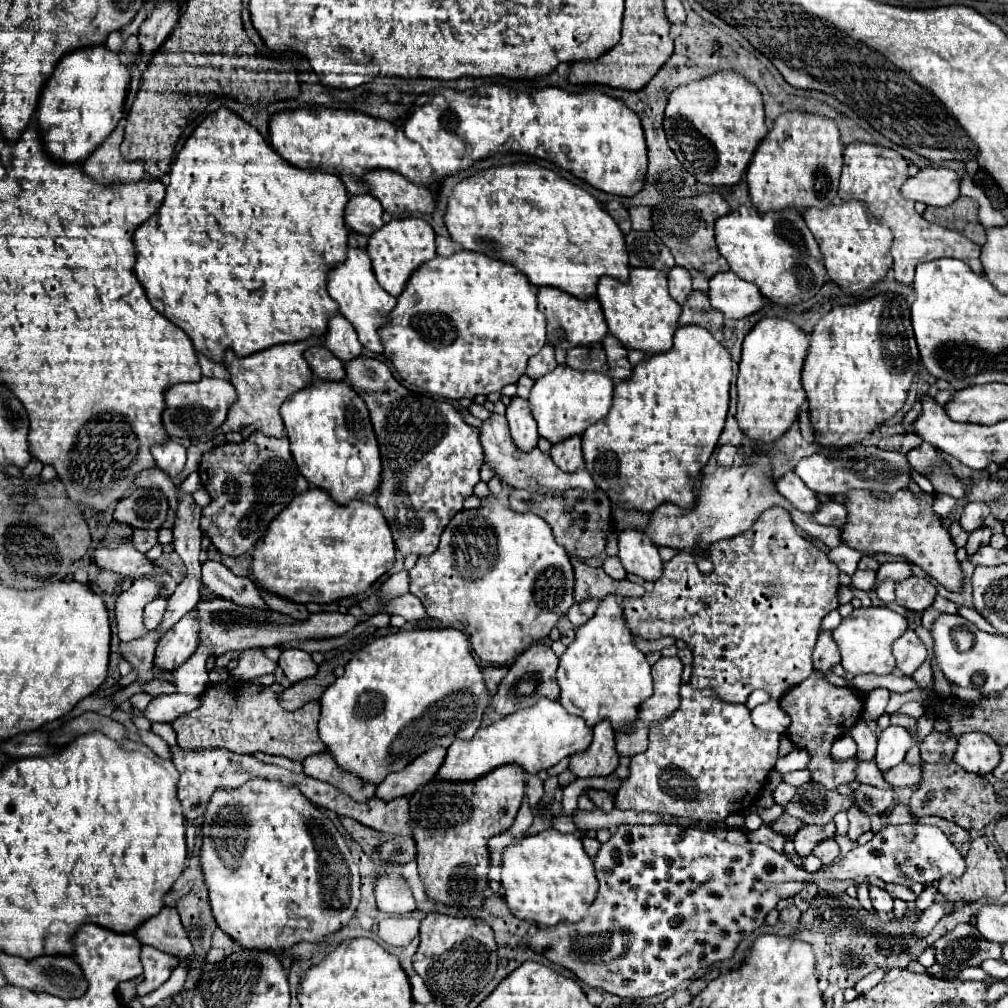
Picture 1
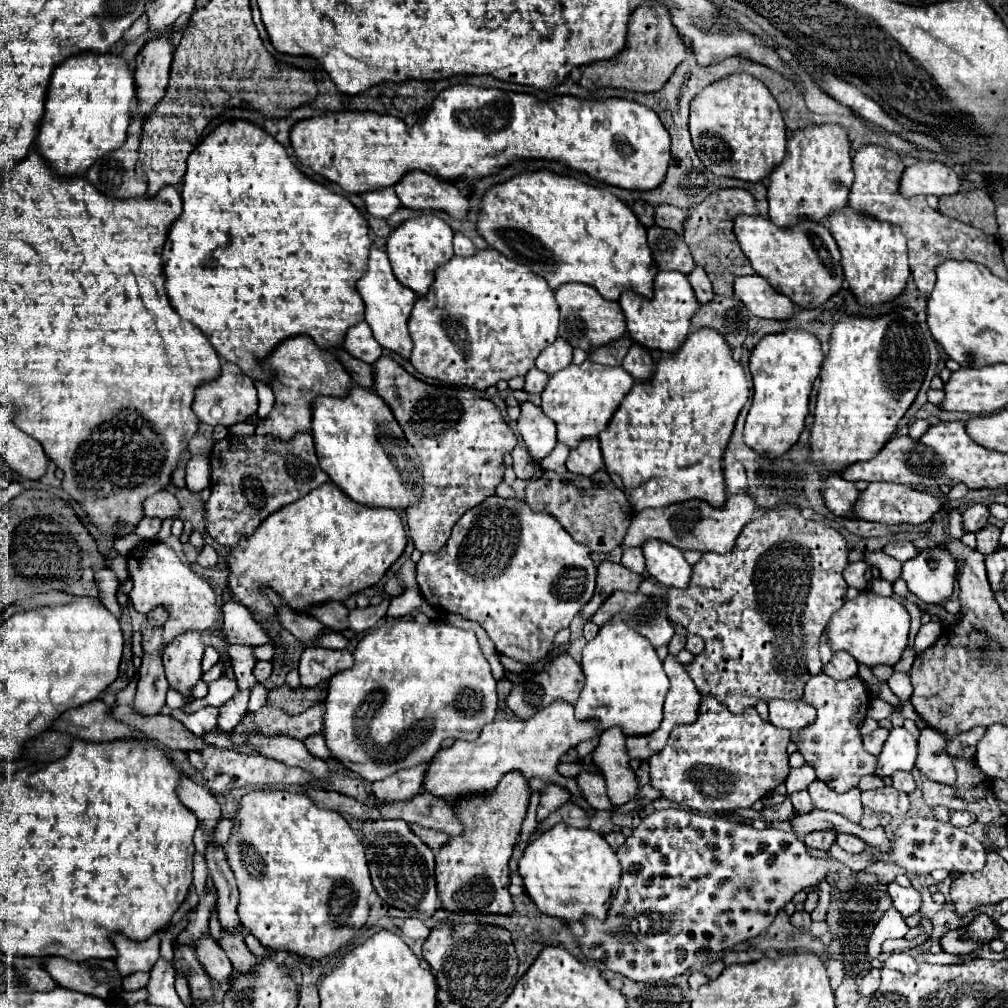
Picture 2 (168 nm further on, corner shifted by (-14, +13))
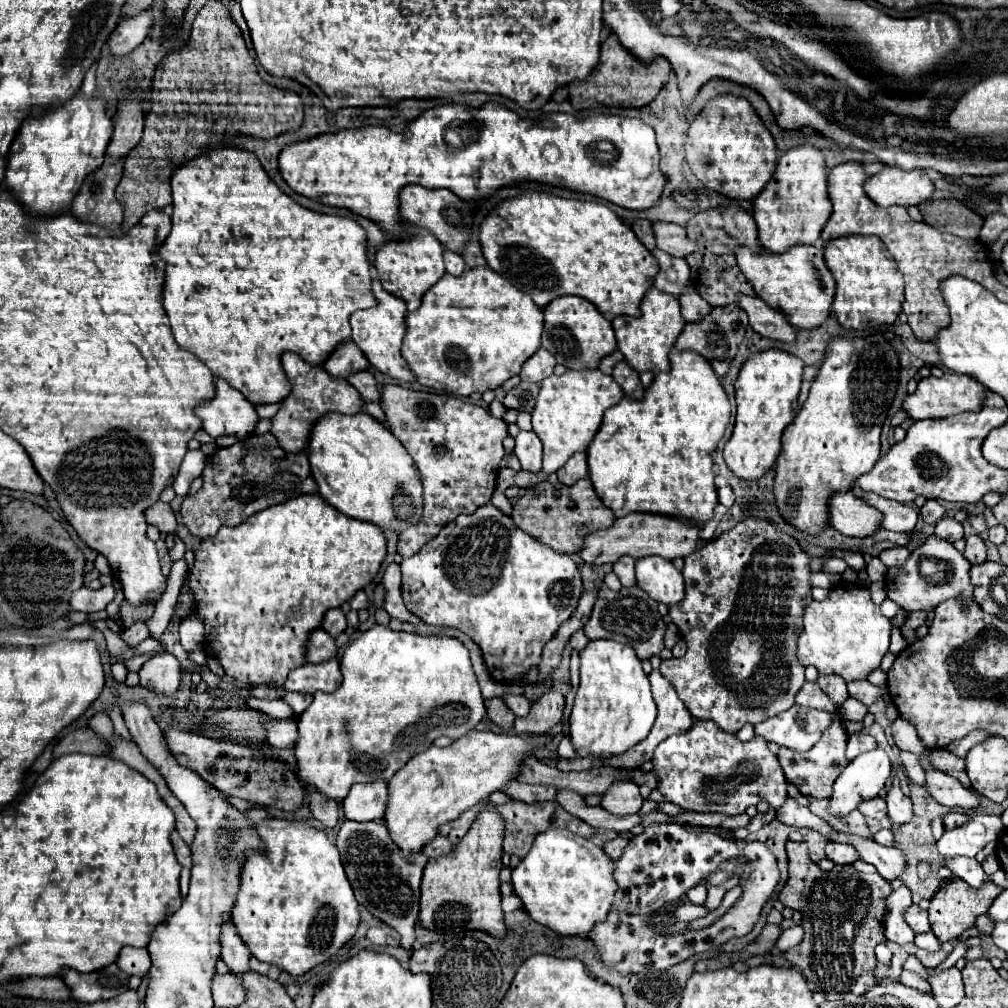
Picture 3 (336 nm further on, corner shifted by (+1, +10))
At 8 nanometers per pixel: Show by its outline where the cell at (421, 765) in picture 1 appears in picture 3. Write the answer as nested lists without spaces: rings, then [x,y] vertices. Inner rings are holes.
[[[356,783],[344,799],[344,817],[352,821],[382,819],[388,805],[388,783]]]

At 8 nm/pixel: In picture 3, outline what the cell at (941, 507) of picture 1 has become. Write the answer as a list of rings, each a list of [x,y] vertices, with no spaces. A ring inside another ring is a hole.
[[[866,493],[862,499],[882,513],[882,521],[880,521],[882,529],[902,531],[902,533],[914,531],[916,521],[918,521],[918,511],[914,507],[904,505],[904,503],[896,503],[892,499],[880,497],[876,493]]]

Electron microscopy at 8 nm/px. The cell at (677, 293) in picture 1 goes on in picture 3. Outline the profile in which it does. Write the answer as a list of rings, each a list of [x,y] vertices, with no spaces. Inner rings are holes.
[[[684,287],[684,291],[680,293],[680,305],[682,305],[682,317],[686,321],[694,321],[694,319],[702,319],[706,315],[706,311],[710,311],[710,303],[704,301],[694,287]]]

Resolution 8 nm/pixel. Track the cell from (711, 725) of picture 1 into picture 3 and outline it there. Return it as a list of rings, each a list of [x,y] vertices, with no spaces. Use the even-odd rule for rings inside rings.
[[[696,721],[686,733],[672,735],[662,741],[652,757],[654,775],[658,777],[658,791],[666,797],[666,801],[688,809],[688,811],[710,811],[724,815],[744,813],[750,805],[758,805],[760,801],[768,801],[770,807],[778,809],[786,799],[786,777],[778,763],[778,757],[768,749],[764,737],[754,735],[750,741],[740,741],[734,733],[722,731],[712,721]]]

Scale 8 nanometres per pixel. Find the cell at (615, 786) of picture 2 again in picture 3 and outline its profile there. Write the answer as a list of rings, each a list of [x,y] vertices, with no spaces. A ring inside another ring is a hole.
[[[614,781],[608,791],[602,795],[602,803],[600,807],[606,809],[612,815],[624,817],[624,815],[634,815],[638,813],[640,805],[644,803],[638,785],[634,785],[632,781]]]

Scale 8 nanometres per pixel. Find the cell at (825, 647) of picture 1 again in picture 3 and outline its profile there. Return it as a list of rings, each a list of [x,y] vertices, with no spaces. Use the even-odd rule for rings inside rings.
[[[820,673],[818,675],[818,685],[826,695],[830,695],[830,699],[836,705],[842,705],[848,699],[846,681],[840,679],[840,675],[824,675],[824,673]]]

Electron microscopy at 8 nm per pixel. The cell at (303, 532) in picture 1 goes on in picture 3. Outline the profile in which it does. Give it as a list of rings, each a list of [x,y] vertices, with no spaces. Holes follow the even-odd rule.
[[[310,493],[310,495],[298,495],[294,499],[288,499],[284,503],[272,505],[252,517],[248,517],[244,523],[240,523],[240,527],[232,527],[232,529],[220,529],[212,539],[202,541],[198,553],[196,553],[196,563],[194,569],[188,573],[188,583],[194,591],[196,597],[196,611],[200,615],[200,619],[206,625],[206,639],[208,645],[212,647],[212,651],[220,657],[220,663],[226,671],[226,675],[230,675],[232,679],[246,683],[250,687],[256,685],[274,685],[274,687],[282,687],[288,673],[296,667],[300,667],[306,659],[304,659],[304,647],[308,641],[308,633],[316,627],[320,627],[320,619],[324,617],[324,611],[332,609],[332,607],[340,607],[344,601],[348,601],[356,591],[364,589],[378,573],[382,561],[386,557],[386,539],[380,527],[368,523],[368,521],[358,521],[352,519],[344,513],[340,513],[338,509],[334,509],[330,503],[326,503],[320,495]],[[210,631],[216,633],[216,637],[210,637]]]

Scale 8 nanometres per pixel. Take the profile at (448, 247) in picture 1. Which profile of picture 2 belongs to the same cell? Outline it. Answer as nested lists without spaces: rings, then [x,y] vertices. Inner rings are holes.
[[[455,234],[455,238],[453,238],[453,244],[455,244],[455,256],[473,256],[475,254],[475,246],[473,246],[473,242],[467,238],[467,236],[463,236],[463,234]]]

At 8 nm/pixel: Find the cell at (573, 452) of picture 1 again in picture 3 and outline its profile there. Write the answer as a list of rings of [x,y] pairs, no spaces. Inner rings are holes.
[[[576,453],[572,455],[564,467],[560,467],[556,471],[558,475],[558,481],[564,483],[564,485],[572,485],[576,483],[578,479],[586,477],[588,475],[588,463],[586,463],[586,453]]]

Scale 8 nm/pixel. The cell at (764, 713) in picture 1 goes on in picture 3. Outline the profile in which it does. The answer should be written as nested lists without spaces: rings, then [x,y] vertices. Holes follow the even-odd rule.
[[[792,705],[788,711],[774,715],[758,723],[756,735],[764,737],[766,741],[774,741],[782,747],[790,747],[794,751],[808,751],[828,727],[832,715],[826,711],[814,711],[810,707]]]

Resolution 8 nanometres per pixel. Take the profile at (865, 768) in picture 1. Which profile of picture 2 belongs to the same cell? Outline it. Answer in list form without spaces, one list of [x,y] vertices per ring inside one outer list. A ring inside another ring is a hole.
[[[897,772],[891,780],[893,780],[893,786],[897,790],[901,790],[901,792],[911,794],[915,790],[915,780],[913,780],[913,776],[909,772]]]

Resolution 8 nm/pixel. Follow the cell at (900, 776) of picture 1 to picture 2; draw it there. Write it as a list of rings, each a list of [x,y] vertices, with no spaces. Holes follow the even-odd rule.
[[[925,728],[919,738],[919,756],[915,768],[919,768],[929,780],[953,786],[955,784],[955,766],[953,758],[947,754],[947,742],[933,728]]]

